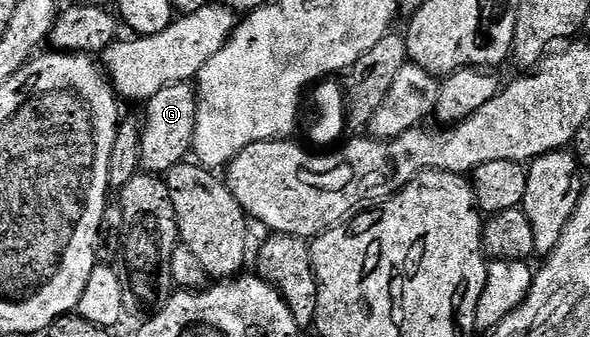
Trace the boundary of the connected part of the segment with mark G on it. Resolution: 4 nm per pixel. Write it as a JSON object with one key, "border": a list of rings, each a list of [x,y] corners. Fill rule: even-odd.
{"border":[[[174,83],[146,100],[142,130],[141,168],[162,176],[188,158],[195,140],[196,101],[198,94],[192,84]]]}

